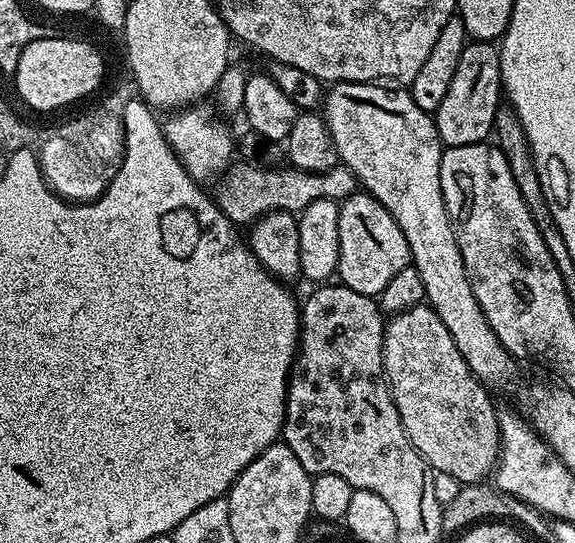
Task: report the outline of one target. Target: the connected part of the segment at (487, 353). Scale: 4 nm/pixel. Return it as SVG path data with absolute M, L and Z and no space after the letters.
M333 83L327 88L322 100L322 114L326 125L330 129L330 137L334 137L334 149L336 150L339 162L343 166L349 167L356 174L359 186L367 191L368 194L373 195L386 209L386 213L390 213L390 217L394 217L394 221L398 221L398 229L402 229L402 237L406 237L406 245L410 245L410 253L412 254L411 266L416 267L418 269L418 277L422 277L422 289L424 290L424 298L427 306L431 307L434 313L438 313L442 325L446 325L446 330L450 332L450 337L454 337L454 345L458 345L458 349L462 353L466 365L472 370L473 375L485 385L504 383L512 375L514 360L506 348L498 341L494 329L490 329L490 321L486 321L486 313L482 313L482 309L478 305L478 297L474 297L472 286L468 280L468 274L464 268L462 253L458 249L456 234L452 228L452 222L450 221L448 210L442 197L442 181L440 180L440 153L442 144L440 134L436 128L435 118L429 112L418 109L418 105L414 105L411 94L407 90L396 89L400 91L391 91L388 87L391 86L381 85L380 83Z

